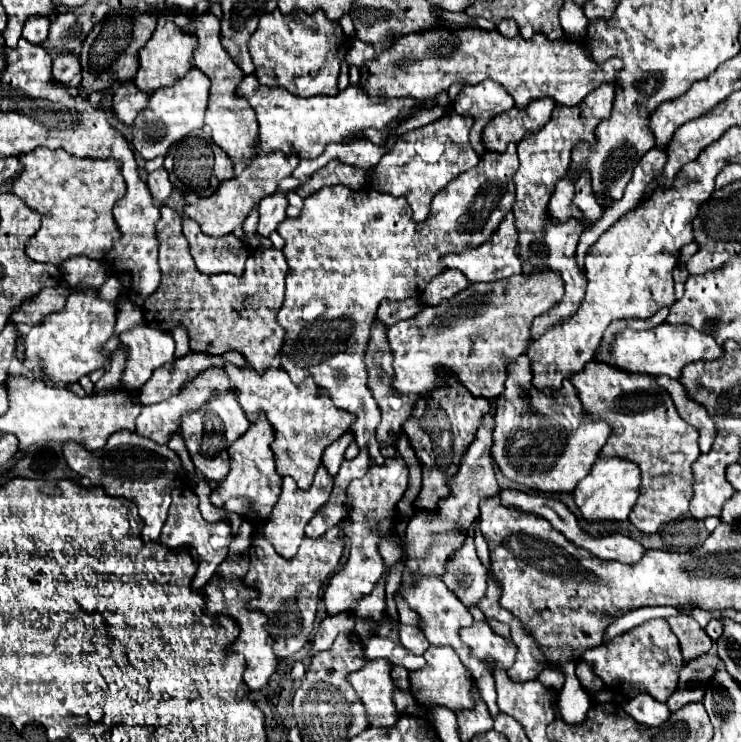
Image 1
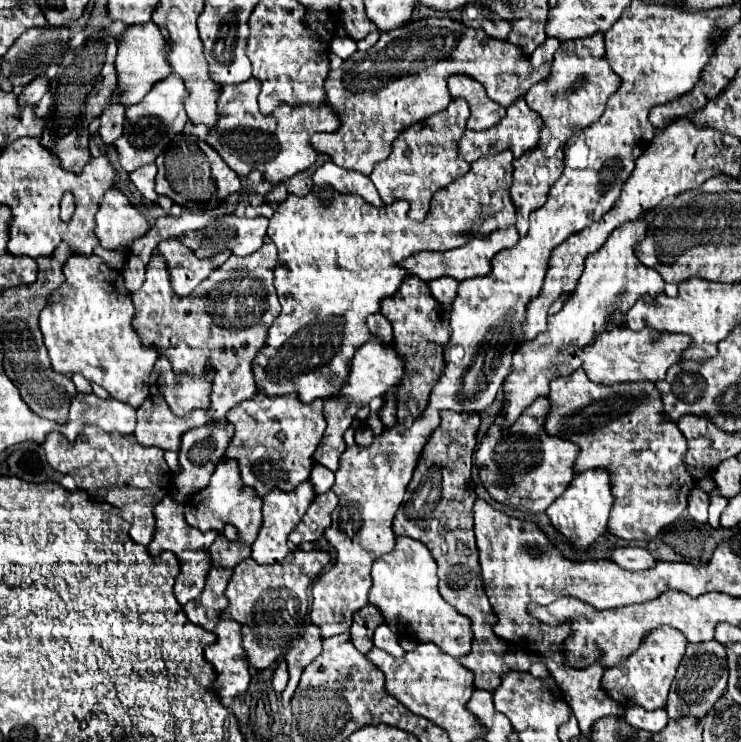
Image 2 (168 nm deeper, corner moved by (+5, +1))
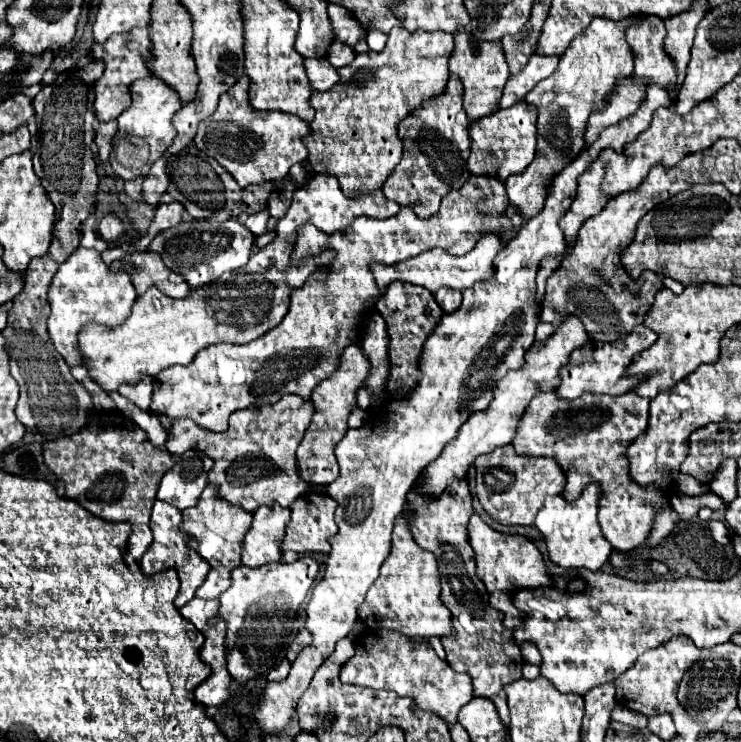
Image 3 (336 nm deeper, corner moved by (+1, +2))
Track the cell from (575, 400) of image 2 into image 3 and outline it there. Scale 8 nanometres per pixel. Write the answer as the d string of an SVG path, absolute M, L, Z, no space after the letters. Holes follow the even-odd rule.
M544 392L544 394L536 394L536 398L532 398L532 402L528 404L528 410L524 412L520 424L518 424L518 432L516 438L512 440L512 446L516 450L516 454L524 454L524 456L550 456L556 458L558 466L564 470L566 474L566 486L562 490L564 498L574 500L578 496L578 492L584 490L584 486L588 486L590 482L596 482L600 486L602 498L600 498L600 526L602 532L606 536L606 540L616 548L616 550L634 550L638 548L654 522L654 516L660 508L670 506L670 498L656 490L654 486L642 488L638 484L634 484L628 478L628 458L626 458L626 448L628 444L638 438L640 434L644 434L644 430L648 428L648 398L640 398L634 392L622 394L622 396L598 396L598 394L582 394L580 398L566 402L562 398L556 396L556 392Z

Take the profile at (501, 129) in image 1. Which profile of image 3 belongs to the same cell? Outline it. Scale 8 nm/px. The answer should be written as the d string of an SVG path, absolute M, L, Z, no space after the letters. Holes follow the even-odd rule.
M518 102L516 106L498 110L488 118L480 118L480 122L472 122L470 124L472 146L470 146L468 170L474 176L484 174L484 176L500 178L500 182L504 182L510 174L524 172L524 168L534 160L536 154L537 116L536 106L528 102Z

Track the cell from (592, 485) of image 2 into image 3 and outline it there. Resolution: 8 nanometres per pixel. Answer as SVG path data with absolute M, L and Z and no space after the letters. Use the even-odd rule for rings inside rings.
M590 484L584 488L582 496L576 498L574 502L566 502L562 496L552 496L552 498L548 498L548 502L544 502L534 524L546 542L550 562L554 562L562 568L588 568L588 570L602 568L602 564L608 560L608 556L612 552L612 546L604 538L598 518L596 518L598 500L600 500L598 486Z

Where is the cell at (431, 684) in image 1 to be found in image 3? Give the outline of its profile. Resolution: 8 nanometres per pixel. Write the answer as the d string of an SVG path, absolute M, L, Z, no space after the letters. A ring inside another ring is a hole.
M386 628L366 630L354 638L354 656L342 664L340 680L344 684L394 690L400 696L410 696L418 708L436 712L448 724L457 722L460 708L472 700L472 682L468 674L454 672L448 662L436 656L430 644L418 644L408 636Z

